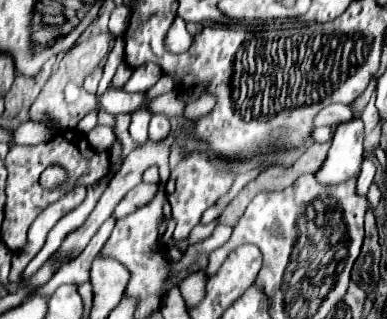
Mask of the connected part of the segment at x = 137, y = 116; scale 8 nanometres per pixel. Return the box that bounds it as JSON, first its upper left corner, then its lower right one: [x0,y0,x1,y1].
[129,108,151,146]

